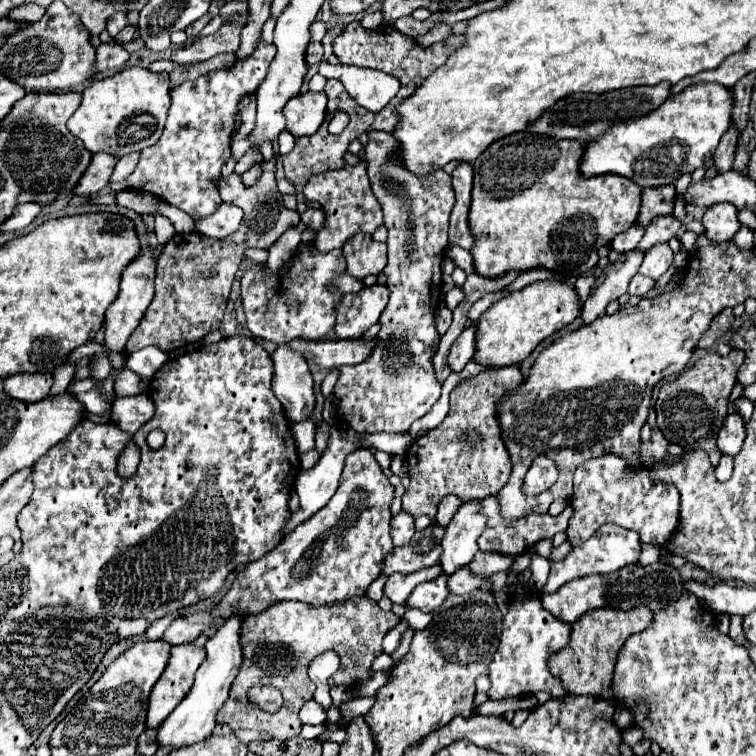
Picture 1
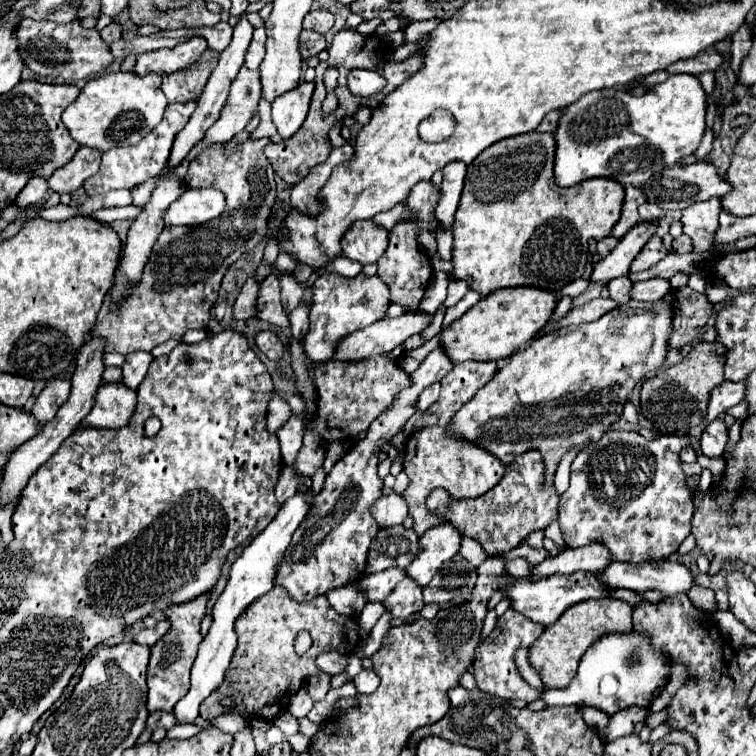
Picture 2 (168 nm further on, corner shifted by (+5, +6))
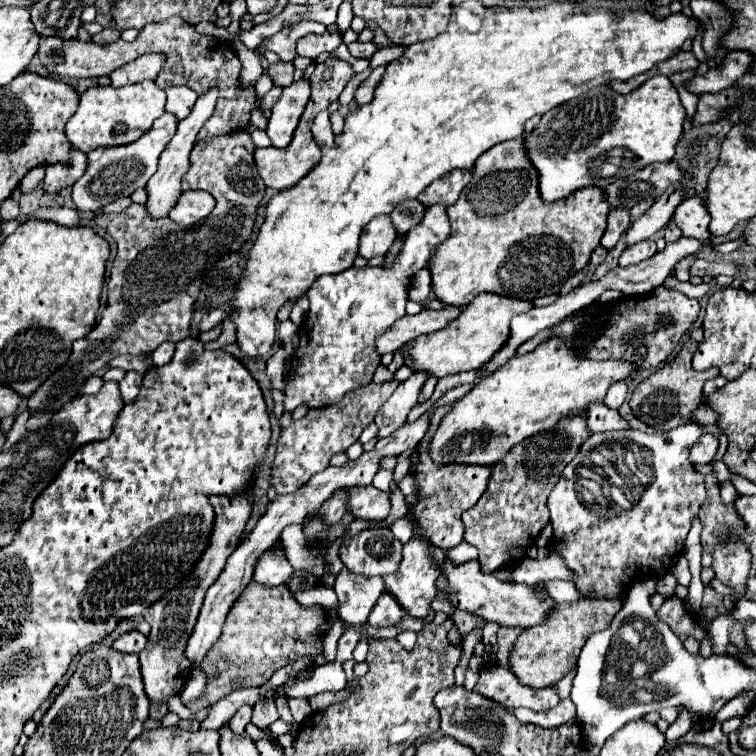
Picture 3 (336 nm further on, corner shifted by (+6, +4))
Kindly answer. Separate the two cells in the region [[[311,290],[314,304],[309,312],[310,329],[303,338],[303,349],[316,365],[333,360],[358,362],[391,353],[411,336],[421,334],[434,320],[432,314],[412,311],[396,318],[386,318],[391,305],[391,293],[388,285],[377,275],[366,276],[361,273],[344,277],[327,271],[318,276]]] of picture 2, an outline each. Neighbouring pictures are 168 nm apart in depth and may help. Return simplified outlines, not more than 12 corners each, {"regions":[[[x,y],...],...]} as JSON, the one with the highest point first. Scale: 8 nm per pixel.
{"regions":[[[327,271],[311,290],[305,355],[333,361],[338,341],[385,318],[377,275]],[[425,312],[383,318],[338,341],[335,361],[391,353],[434,320]]]}

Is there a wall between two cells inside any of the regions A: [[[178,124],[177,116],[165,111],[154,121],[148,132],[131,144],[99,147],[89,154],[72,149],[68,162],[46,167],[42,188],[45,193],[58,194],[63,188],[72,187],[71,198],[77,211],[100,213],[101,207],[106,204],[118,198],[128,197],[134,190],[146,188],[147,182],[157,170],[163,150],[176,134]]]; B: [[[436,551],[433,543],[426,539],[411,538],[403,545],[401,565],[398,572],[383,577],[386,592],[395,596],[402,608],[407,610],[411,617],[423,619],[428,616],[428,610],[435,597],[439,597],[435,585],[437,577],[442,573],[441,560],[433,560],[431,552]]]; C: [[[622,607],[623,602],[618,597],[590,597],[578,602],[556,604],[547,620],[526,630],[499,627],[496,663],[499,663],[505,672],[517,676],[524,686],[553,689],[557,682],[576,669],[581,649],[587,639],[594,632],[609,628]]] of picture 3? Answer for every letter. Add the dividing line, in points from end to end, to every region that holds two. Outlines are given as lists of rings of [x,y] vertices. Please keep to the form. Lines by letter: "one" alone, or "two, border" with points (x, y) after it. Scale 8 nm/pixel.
A: two, border (87, 154), (86, 170), (72, 186)
B: one
C: two, border (522, 630), (514, 641), (508, 658), (510, 664), (509, 672)

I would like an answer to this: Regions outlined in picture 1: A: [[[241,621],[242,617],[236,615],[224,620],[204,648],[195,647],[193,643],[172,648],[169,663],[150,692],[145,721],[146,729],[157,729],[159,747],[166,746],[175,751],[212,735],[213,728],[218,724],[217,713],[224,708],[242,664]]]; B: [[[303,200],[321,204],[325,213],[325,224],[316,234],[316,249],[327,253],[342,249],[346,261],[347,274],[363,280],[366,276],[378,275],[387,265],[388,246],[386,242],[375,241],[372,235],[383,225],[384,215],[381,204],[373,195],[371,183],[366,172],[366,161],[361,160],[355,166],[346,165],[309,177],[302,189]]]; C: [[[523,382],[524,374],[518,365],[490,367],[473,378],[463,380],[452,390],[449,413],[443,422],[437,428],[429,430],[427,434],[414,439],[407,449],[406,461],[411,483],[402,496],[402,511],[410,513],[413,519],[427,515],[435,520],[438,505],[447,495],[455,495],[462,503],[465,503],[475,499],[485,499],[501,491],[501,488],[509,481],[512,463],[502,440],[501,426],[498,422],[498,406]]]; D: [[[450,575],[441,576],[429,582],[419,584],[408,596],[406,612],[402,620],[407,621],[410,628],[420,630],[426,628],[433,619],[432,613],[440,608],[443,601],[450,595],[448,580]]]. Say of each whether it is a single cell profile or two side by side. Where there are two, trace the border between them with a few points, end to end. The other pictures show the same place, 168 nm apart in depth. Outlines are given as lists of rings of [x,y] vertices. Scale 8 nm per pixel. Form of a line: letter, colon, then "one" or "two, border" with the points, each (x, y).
A: two, border (204, 648), (205, 656), (193, 676), (192, 686), (158, 726), (158, 729)
B: two, border (371, 235), (363, 232), (357, 233), (342, 248)
C: one
D: two, border (406, 607), (418, 607), (423, 611), (431, 613)

